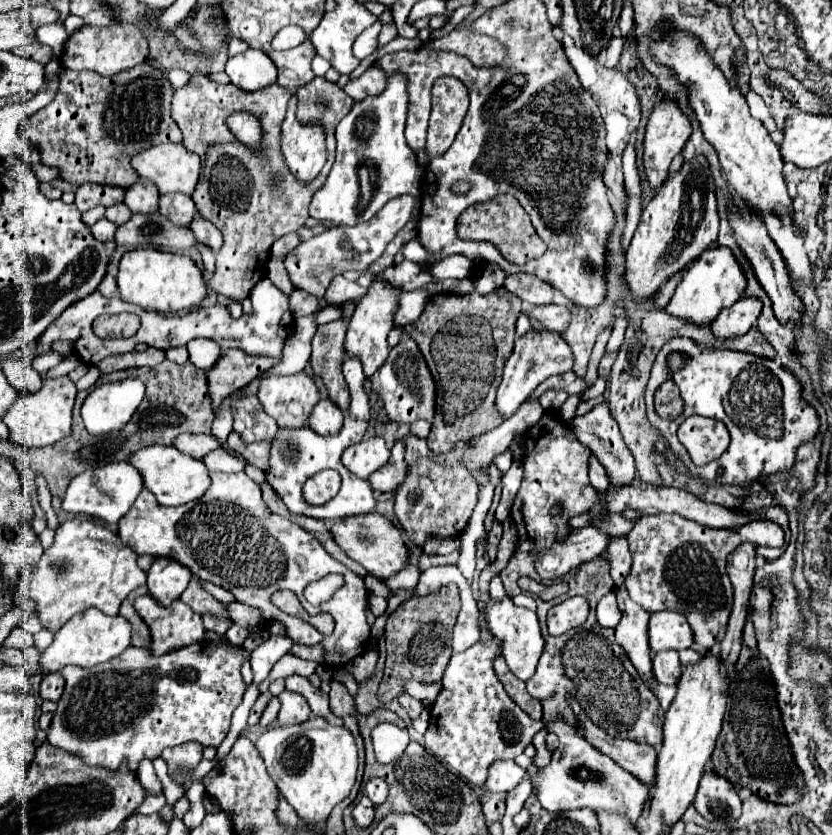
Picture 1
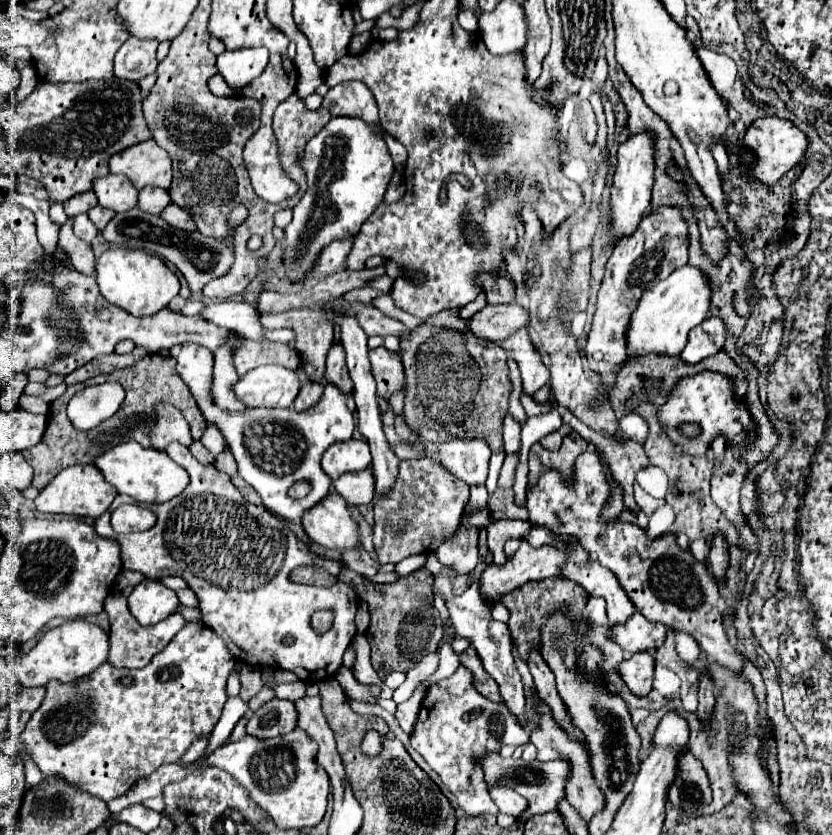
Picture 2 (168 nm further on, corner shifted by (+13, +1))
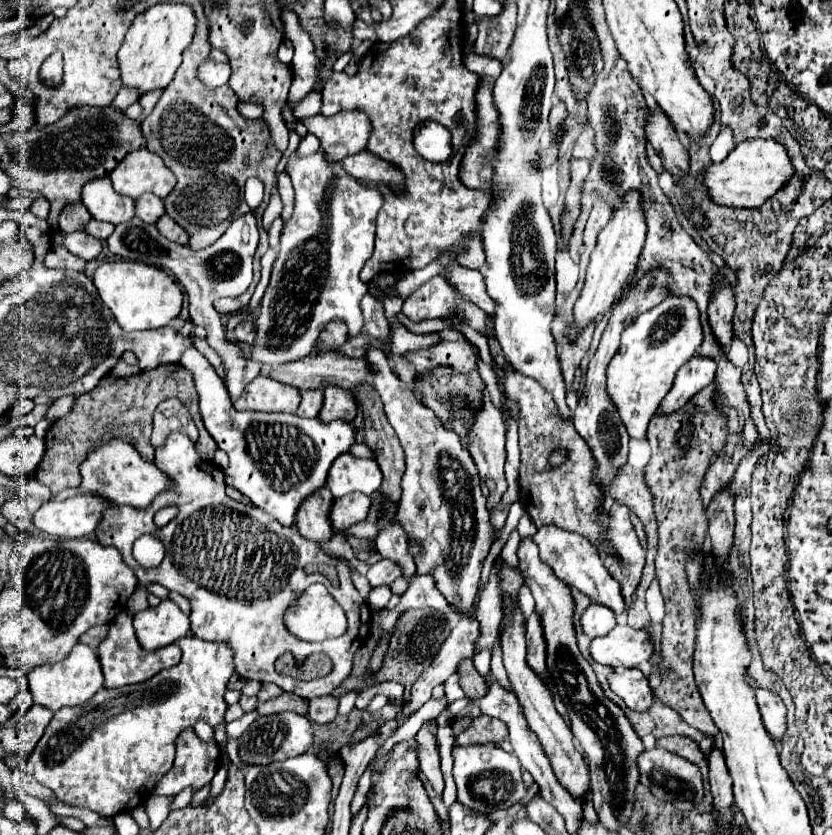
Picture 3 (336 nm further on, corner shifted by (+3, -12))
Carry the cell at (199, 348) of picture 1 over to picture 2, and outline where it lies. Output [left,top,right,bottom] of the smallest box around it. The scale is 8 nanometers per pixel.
[169,342,355,526]

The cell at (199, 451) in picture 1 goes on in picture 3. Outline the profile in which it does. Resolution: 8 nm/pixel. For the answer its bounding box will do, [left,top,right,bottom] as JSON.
[151,399,199,449]

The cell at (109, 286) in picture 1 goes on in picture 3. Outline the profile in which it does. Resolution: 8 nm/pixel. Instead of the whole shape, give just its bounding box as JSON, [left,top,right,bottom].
[47,247,87,271]

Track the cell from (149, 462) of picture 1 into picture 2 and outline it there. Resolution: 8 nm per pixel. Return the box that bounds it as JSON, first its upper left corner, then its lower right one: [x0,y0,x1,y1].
[93,442,189,502]

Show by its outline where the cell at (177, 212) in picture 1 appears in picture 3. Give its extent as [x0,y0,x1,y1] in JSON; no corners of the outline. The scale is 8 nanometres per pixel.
[135,195,165,223]

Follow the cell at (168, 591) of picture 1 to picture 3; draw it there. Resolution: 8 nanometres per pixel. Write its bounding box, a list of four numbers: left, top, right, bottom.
[133,599,189,651]

